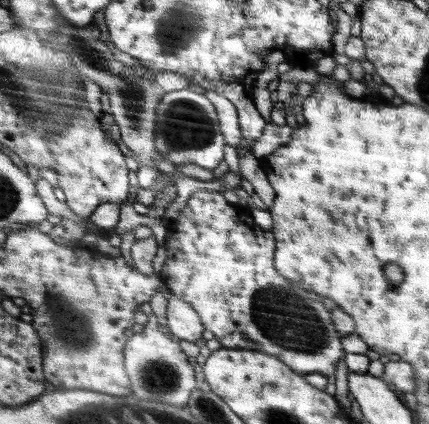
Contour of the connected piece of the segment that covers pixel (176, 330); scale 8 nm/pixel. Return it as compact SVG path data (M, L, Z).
M174 296L168 299L166 326L174 337L188 342L202 338L205 327L198 312L186 300Z

